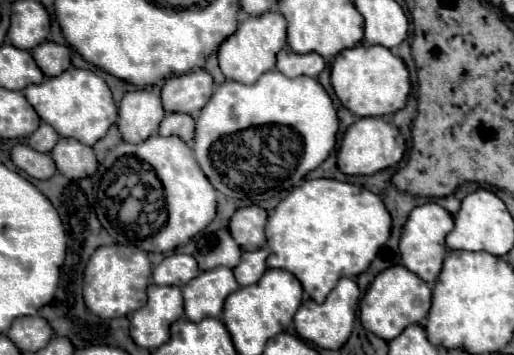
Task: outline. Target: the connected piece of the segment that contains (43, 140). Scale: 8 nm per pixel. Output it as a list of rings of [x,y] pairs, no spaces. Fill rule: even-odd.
[[[40,123],[40,127],[28,137],[28,145],[32,145],[32,149],[42,153],[50,153],[56,141],[58,141],[58,133],[48,123]]]

